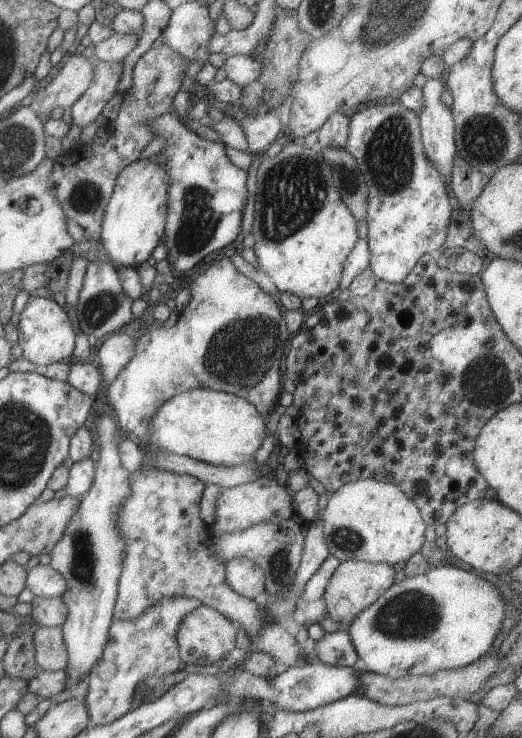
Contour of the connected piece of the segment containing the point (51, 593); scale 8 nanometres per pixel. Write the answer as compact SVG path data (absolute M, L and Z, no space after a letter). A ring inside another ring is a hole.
M37 564L32 568L26 568L26 571L25 586L29 588L34 597L59 597L59 594L67 590L63 577L49 565Z

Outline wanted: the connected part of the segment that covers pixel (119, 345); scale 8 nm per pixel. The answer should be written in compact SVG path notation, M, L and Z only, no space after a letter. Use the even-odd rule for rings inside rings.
M115 332L109 336L97 350L99 369L105 385L110 383L119 370L125 368L129 358L133 356L135 340L126 333Z

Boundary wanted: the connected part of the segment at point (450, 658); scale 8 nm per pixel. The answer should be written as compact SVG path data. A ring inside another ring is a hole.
M437 566L429 569L425 574L411 575L405 577L400 582L392 584L371 604L367 606L363 612L359 612L353 620L348 624L347 630L350 636L353 650L357 653L359 660L359 666L369 672L388 676L390 679L405 678L405 676L415 675L428 675L441 670L457 670L467 666L467 664L481 658L495 640L495 635L501 630L501 620L503 620L503 614L505 614L505 601L499 590L493 586L487 580L481 578L477 571L464 571L455 566Z

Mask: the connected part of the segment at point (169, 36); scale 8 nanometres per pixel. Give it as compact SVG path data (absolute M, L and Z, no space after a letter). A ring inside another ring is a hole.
M197 1L183 3L171 10L167 28L155 41L184 56L187 62L204 62L209 54L207 42L216 33L215 23L209 18L208 7Z

